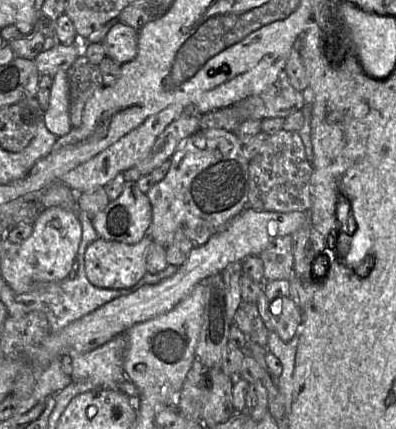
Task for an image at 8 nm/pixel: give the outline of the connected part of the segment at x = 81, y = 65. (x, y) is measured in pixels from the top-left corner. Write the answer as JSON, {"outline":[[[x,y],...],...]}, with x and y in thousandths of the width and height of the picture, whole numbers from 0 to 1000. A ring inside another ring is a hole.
{"outline":[[[202,128],[167,166],[174,191],[174,275],[179,296],[205,289],[220,233],[260,203],[250,152]]]}

